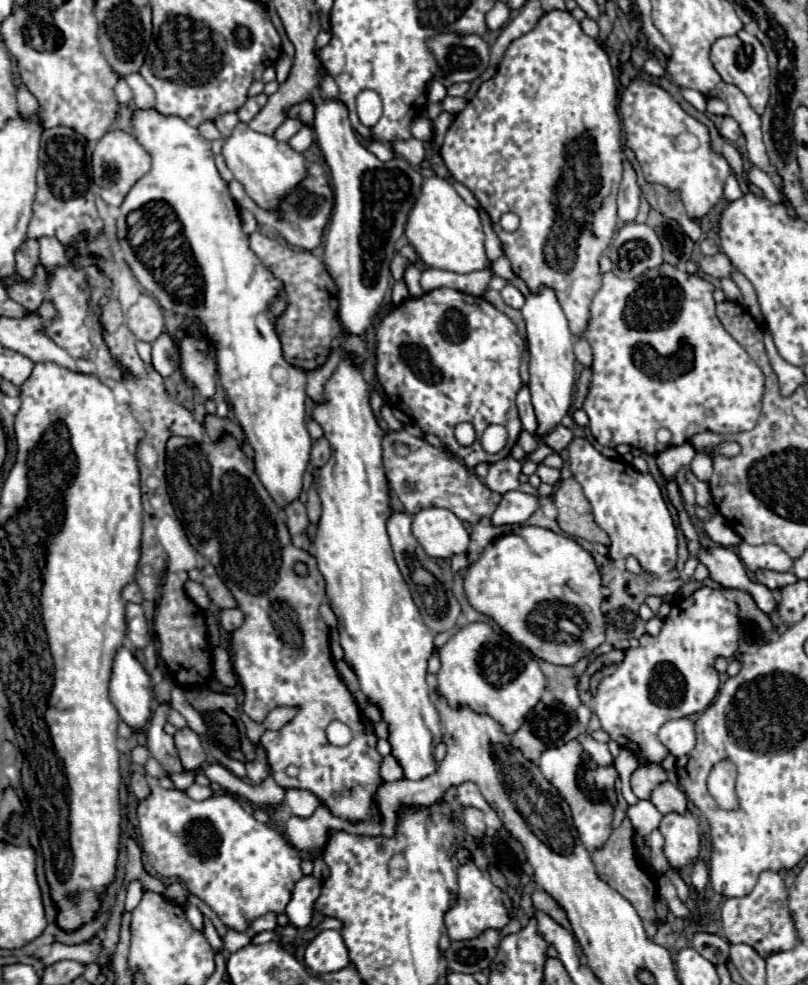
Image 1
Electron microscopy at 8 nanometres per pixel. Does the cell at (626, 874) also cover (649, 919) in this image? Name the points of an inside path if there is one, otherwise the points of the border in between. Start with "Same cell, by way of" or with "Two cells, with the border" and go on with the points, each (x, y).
Same cell, by way of (642, 896)

